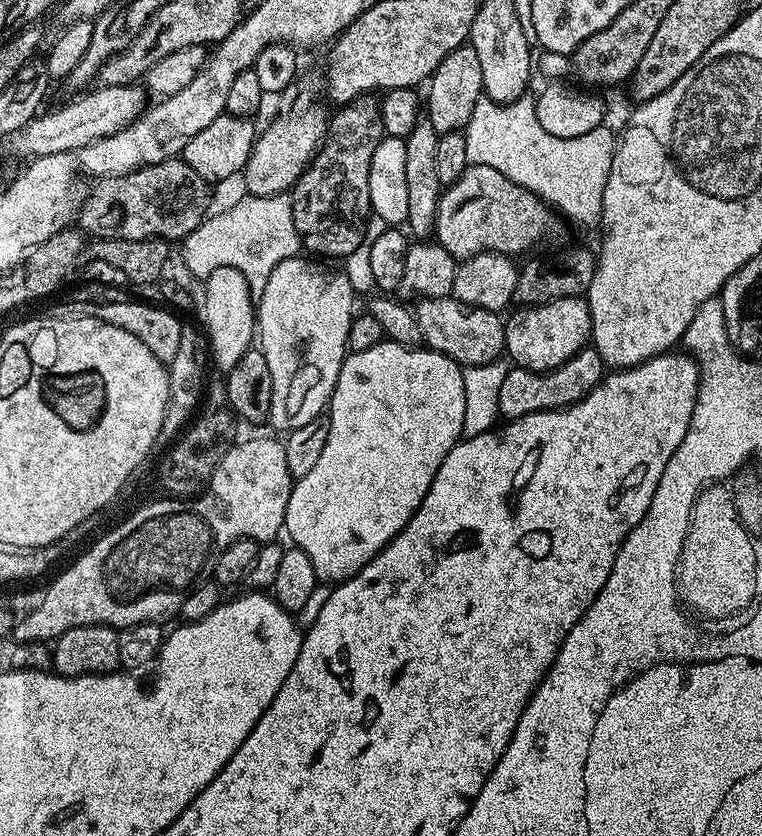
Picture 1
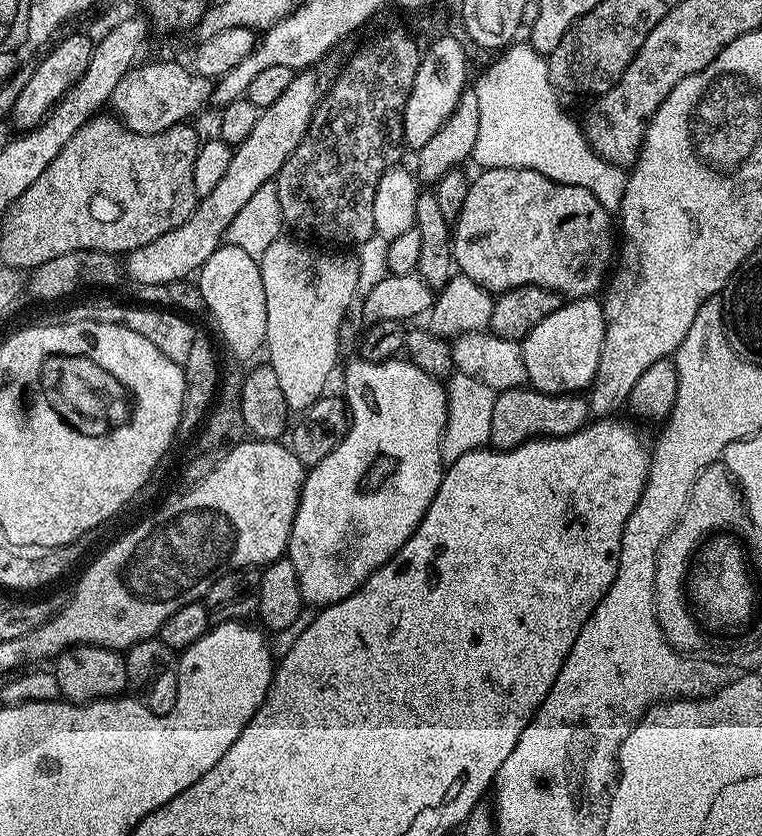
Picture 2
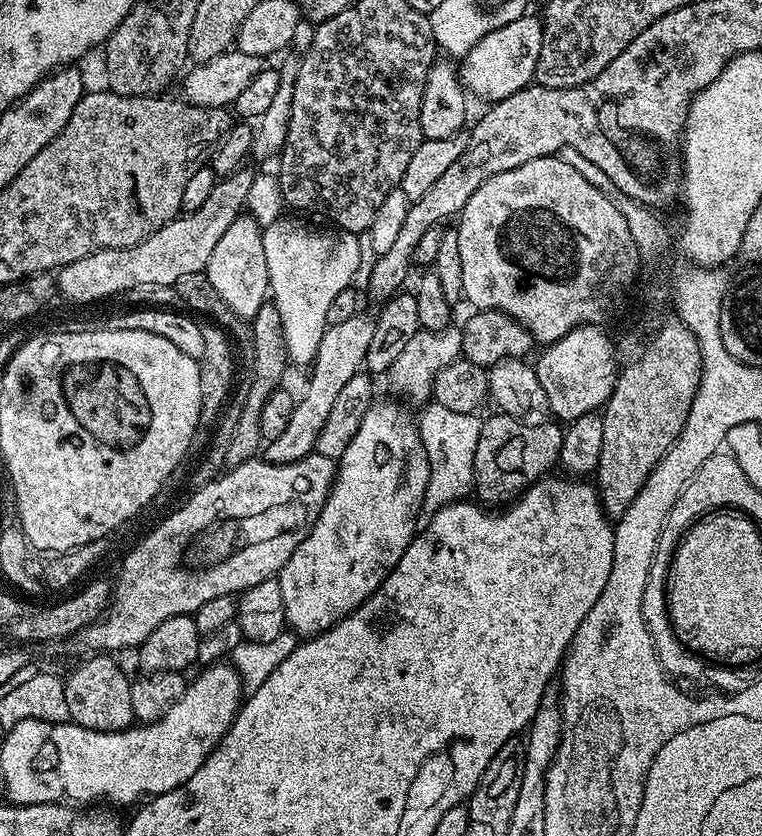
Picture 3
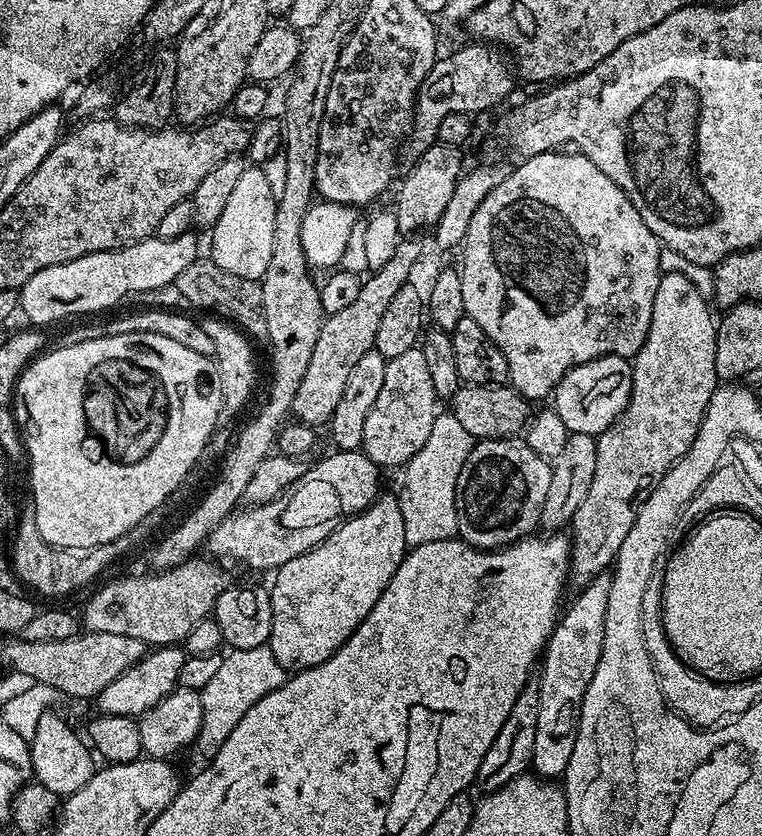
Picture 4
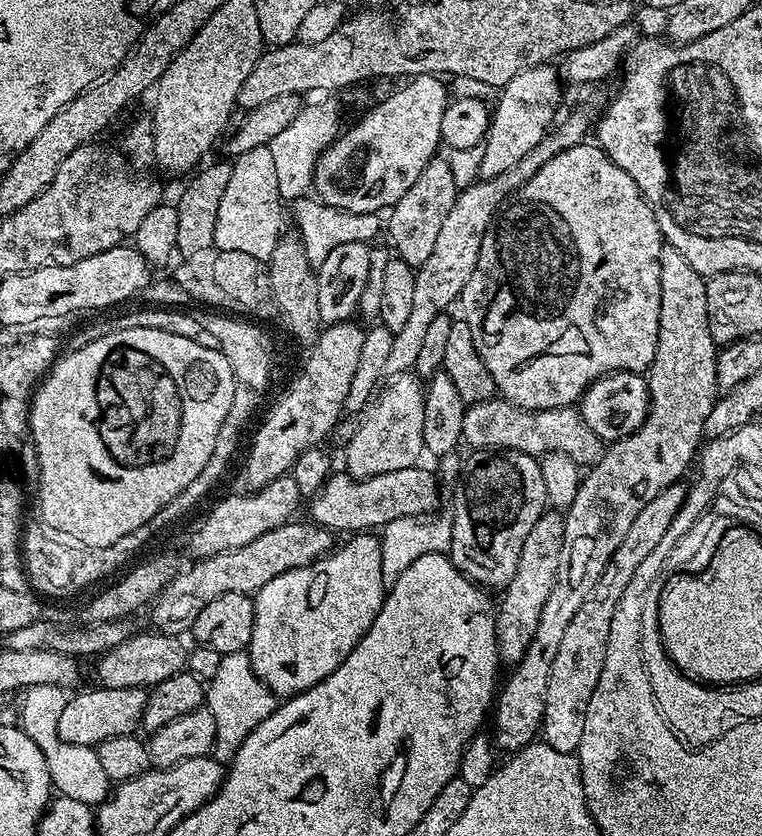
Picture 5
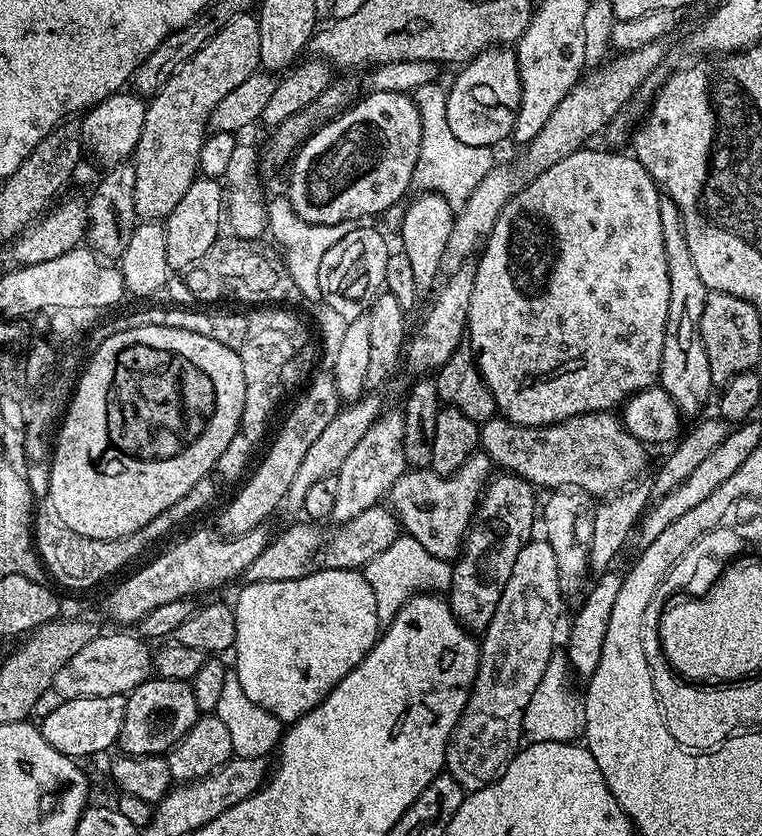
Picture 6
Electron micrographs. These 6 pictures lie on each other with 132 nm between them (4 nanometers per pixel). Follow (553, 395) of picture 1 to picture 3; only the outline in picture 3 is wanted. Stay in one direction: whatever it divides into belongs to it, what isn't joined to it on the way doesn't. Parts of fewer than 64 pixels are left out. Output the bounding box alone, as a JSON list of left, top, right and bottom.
[474,414,564,506]

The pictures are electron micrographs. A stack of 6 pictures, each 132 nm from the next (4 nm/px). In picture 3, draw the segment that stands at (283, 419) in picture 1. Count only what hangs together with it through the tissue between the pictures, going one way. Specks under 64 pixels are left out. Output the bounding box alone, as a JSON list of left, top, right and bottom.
[260,218,360,365]

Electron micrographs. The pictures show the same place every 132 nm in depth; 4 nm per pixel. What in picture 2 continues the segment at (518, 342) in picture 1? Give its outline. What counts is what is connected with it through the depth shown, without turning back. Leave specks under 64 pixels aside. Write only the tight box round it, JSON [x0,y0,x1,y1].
[521,298,606,396]

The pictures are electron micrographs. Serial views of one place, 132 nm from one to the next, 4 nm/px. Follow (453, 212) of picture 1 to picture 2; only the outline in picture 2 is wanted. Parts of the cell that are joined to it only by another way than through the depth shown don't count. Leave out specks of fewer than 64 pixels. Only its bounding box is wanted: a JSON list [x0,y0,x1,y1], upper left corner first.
[452,168,614,298]

